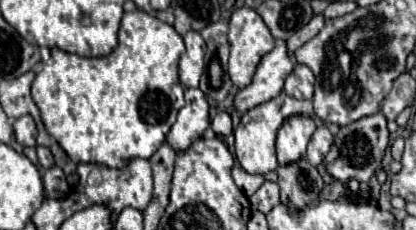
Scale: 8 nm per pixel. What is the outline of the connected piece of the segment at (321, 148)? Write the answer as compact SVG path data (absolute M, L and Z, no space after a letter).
M320 125L316 127L314 135L310 137L310 143L308 143L308 151L306 151L306 159L314 165L314 167L320 167L322 163L322 157L328 153L328 147L332 145L332 133L326 125Z

